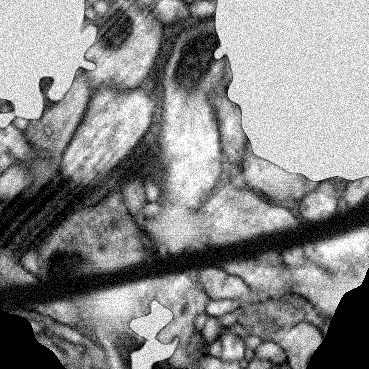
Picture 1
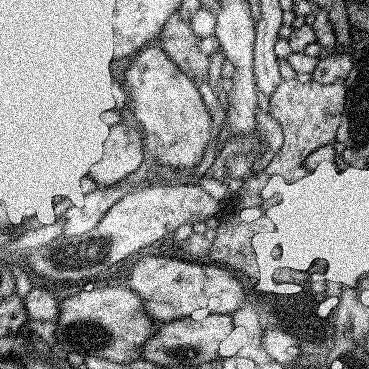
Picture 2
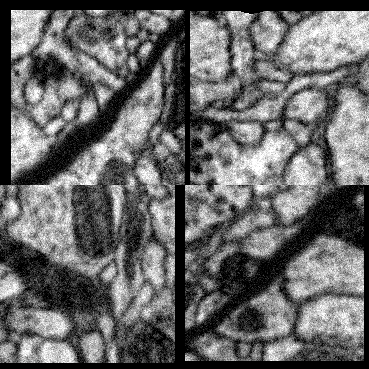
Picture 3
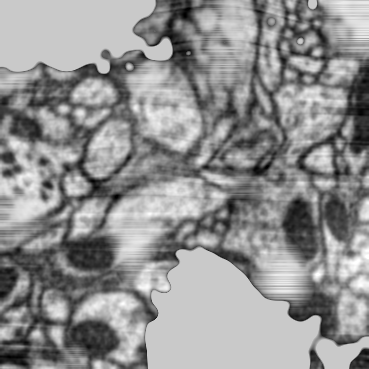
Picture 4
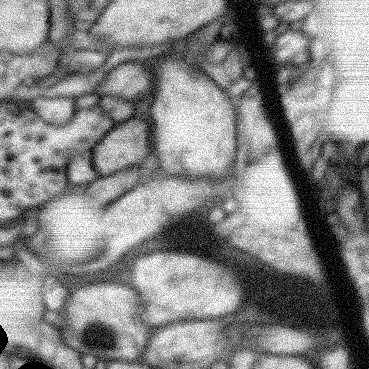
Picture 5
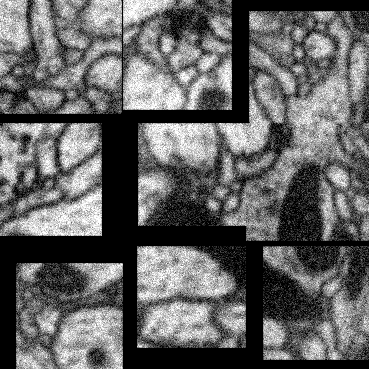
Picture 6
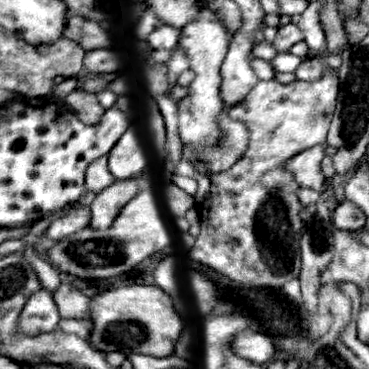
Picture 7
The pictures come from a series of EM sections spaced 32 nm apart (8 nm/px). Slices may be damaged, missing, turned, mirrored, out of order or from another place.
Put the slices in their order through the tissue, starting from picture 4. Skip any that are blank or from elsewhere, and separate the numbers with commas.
4, 2, 7, 1, 5, 3, 6

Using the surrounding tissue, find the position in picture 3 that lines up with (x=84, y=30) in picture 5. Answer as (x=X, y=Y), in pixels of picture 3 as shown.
(x=263, y=61)

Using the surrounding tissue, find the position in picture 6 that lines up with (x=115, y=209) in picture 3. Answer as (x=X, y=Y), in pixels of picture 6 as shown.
(x=325, y=226)

